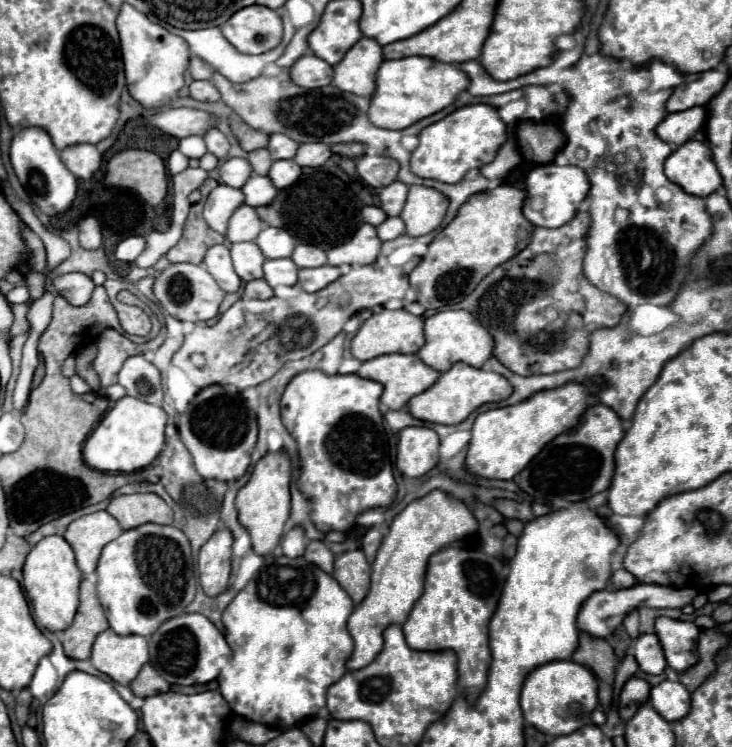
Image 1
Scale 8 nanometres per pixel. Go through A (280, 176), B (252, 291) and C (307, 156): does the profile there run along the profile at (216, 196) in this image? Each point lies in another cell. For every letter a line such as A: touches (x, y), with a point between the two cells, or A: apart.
A: apart
B: apart
C: apart

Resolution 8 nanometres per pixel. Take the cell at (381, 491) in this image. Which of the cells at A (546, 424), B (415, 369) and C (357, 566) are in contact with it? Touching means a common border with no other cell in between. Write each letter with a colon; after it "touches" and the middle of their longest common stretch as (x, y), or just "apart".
A: apart
B: touches (377, 382)
C: apart

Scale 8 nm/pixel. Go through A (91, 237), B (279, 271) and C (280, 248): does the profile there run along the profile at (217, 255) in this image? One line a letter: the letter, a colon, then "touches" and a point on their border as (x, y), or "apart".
A: apart
B: apart
C: apart

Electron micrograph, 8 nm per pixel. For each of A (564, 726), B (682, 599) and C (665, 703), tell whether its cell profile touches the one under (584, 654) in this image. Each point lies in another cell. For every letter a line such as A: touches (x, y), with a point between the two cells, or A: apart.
A: touches (590, 671)
B: touches (592, 634)
C: apart

